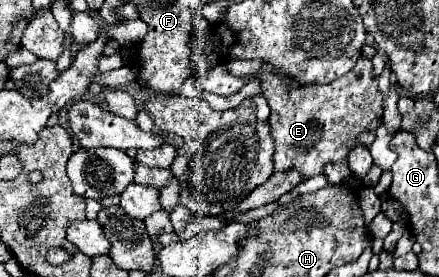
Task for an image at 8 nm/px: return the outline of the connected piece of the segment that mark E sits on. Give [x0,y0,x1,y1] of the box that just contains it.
[198,56,384,180]

